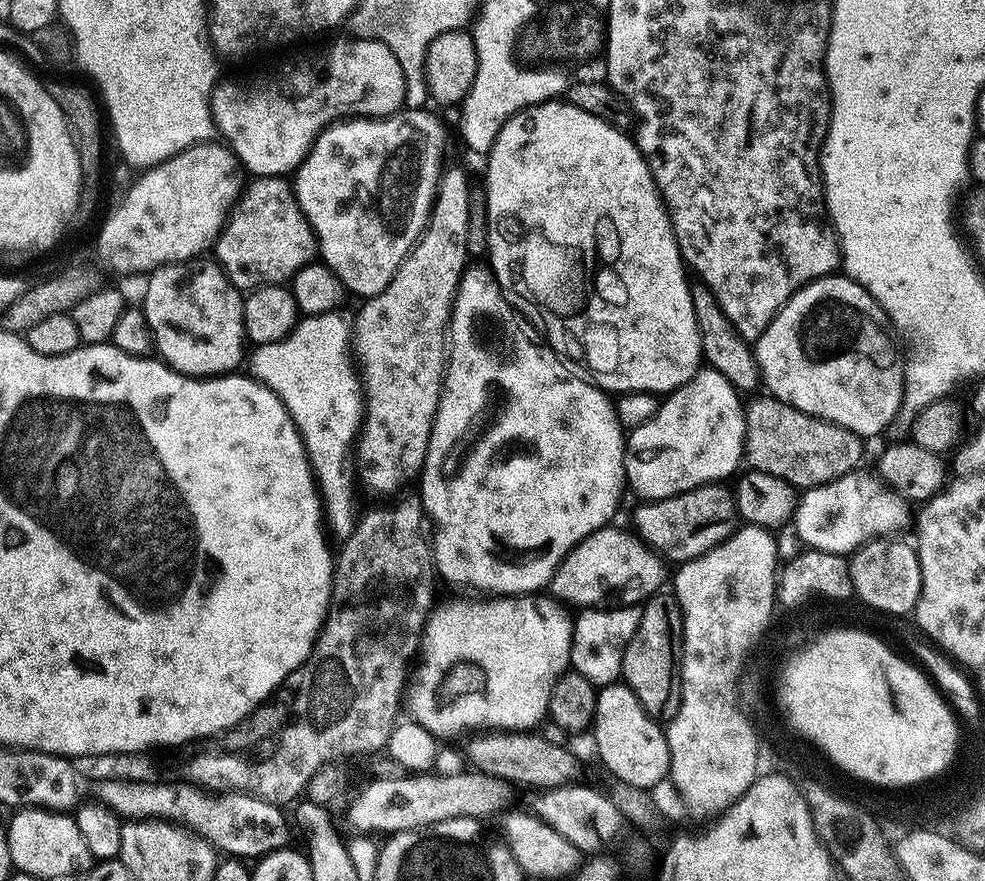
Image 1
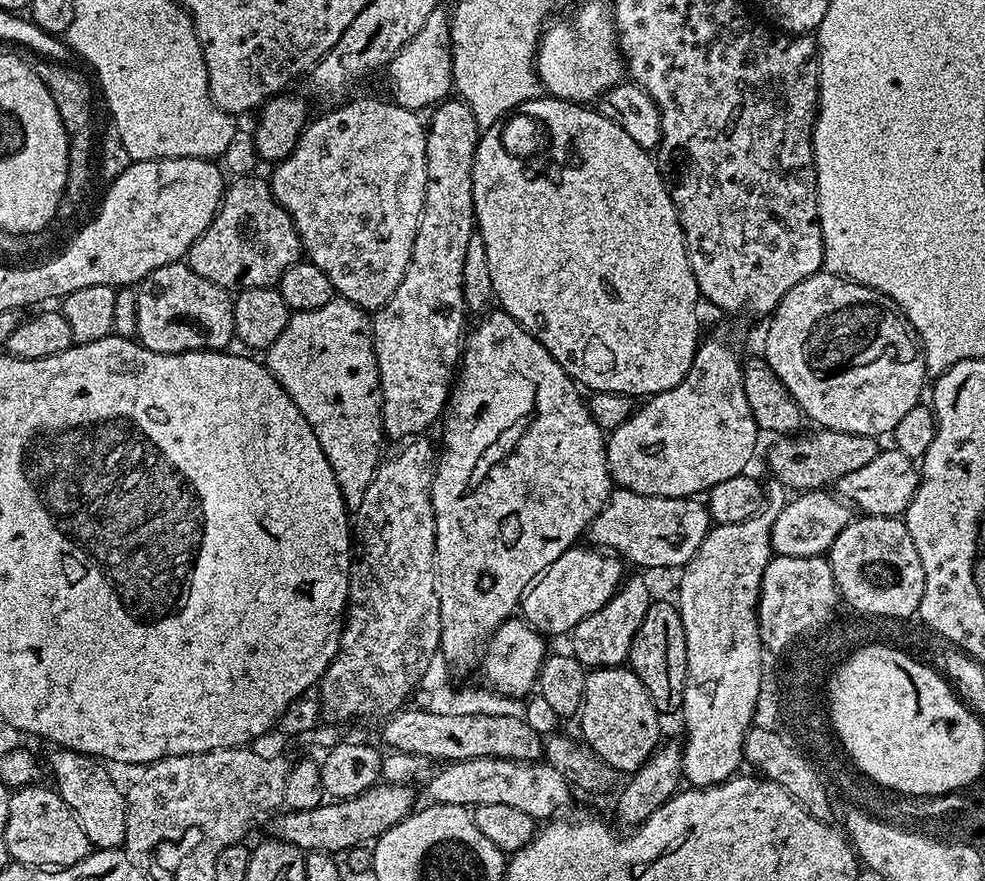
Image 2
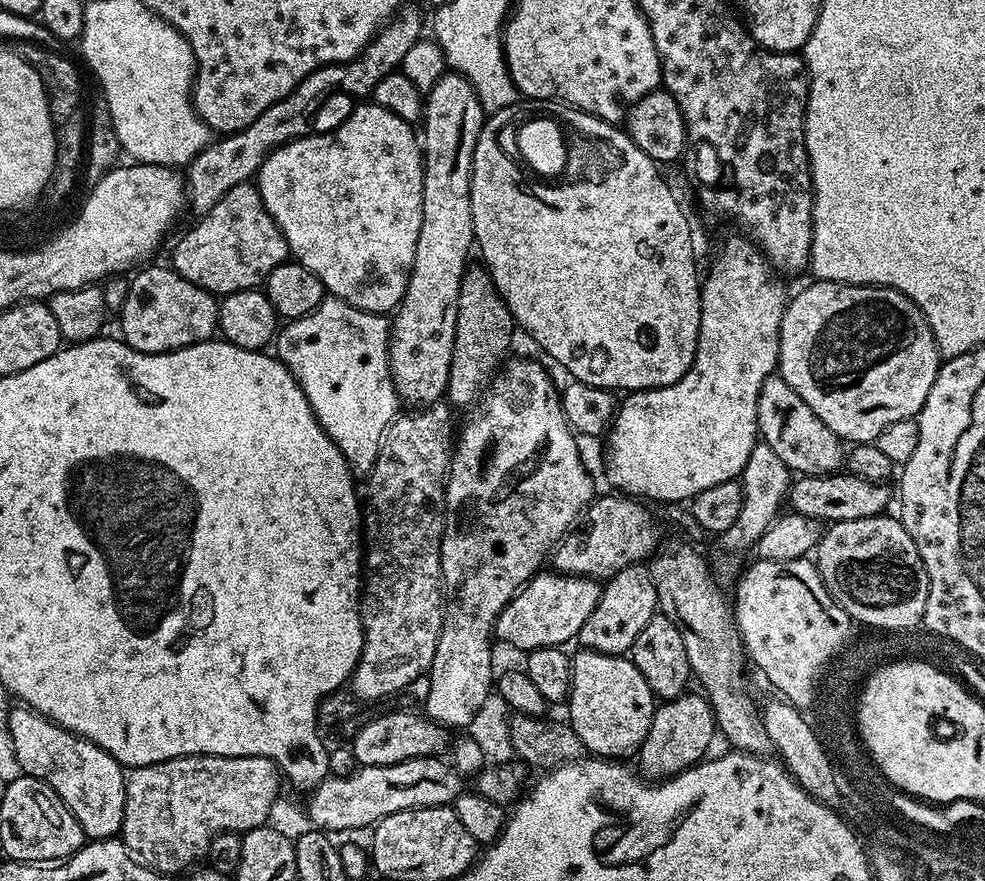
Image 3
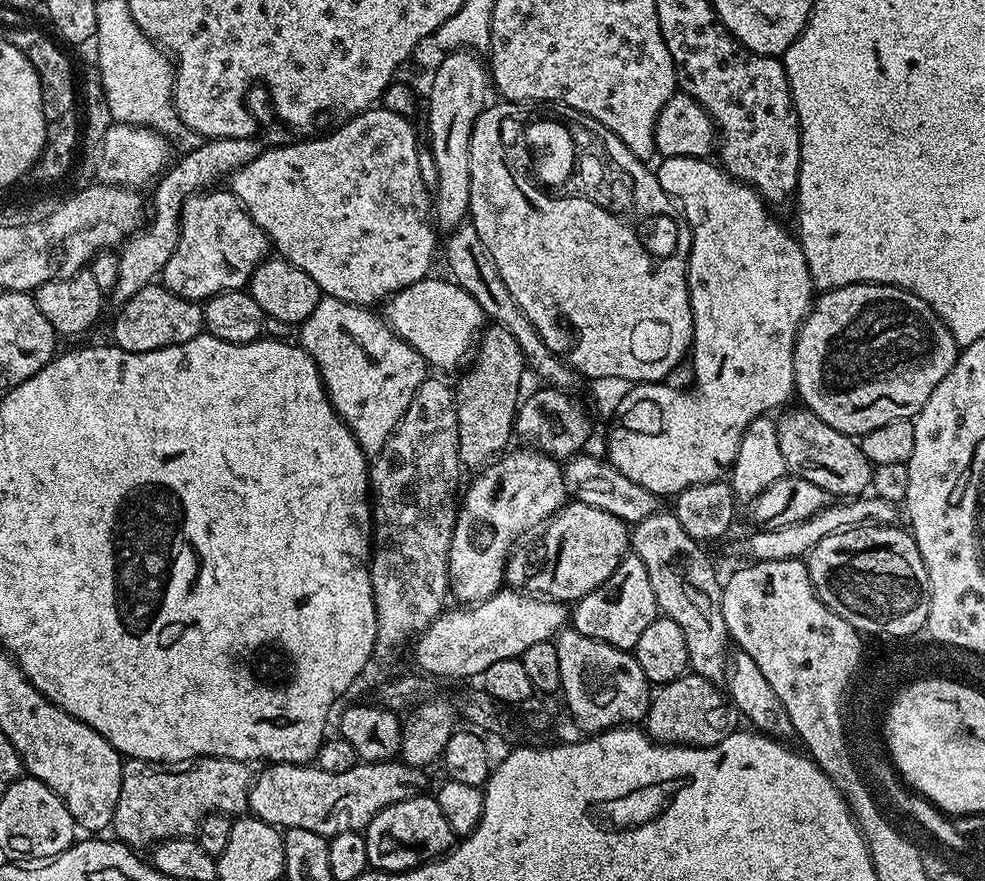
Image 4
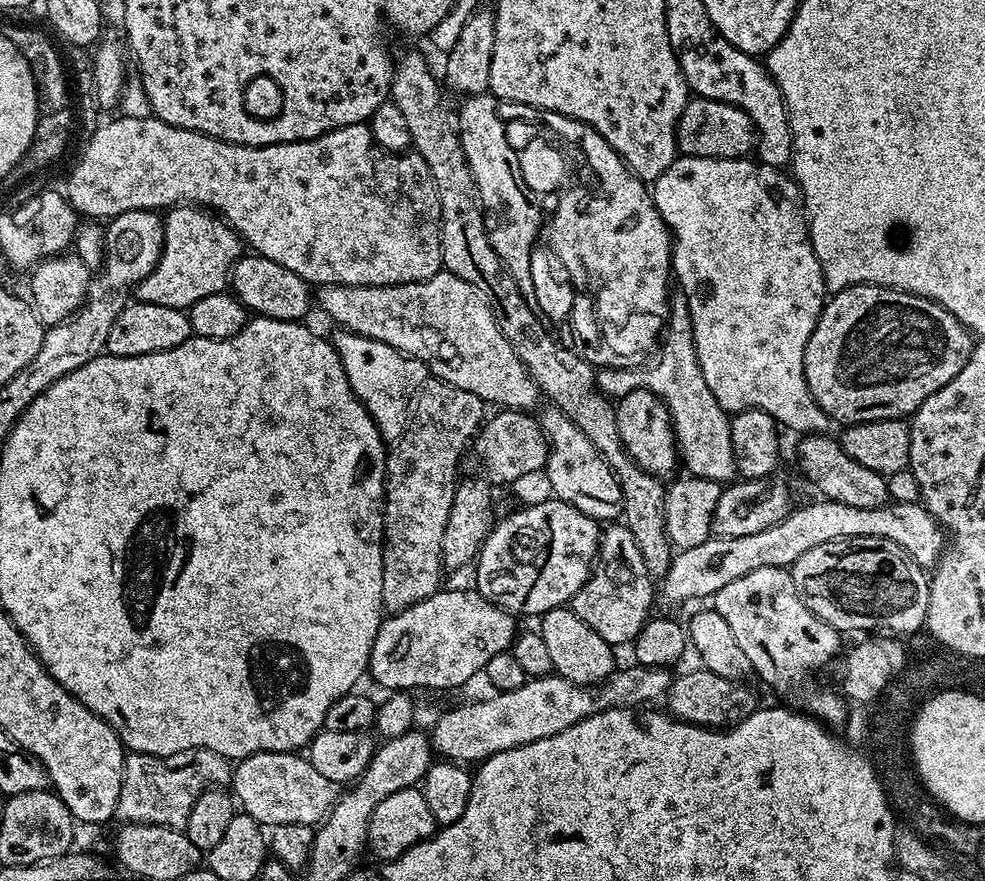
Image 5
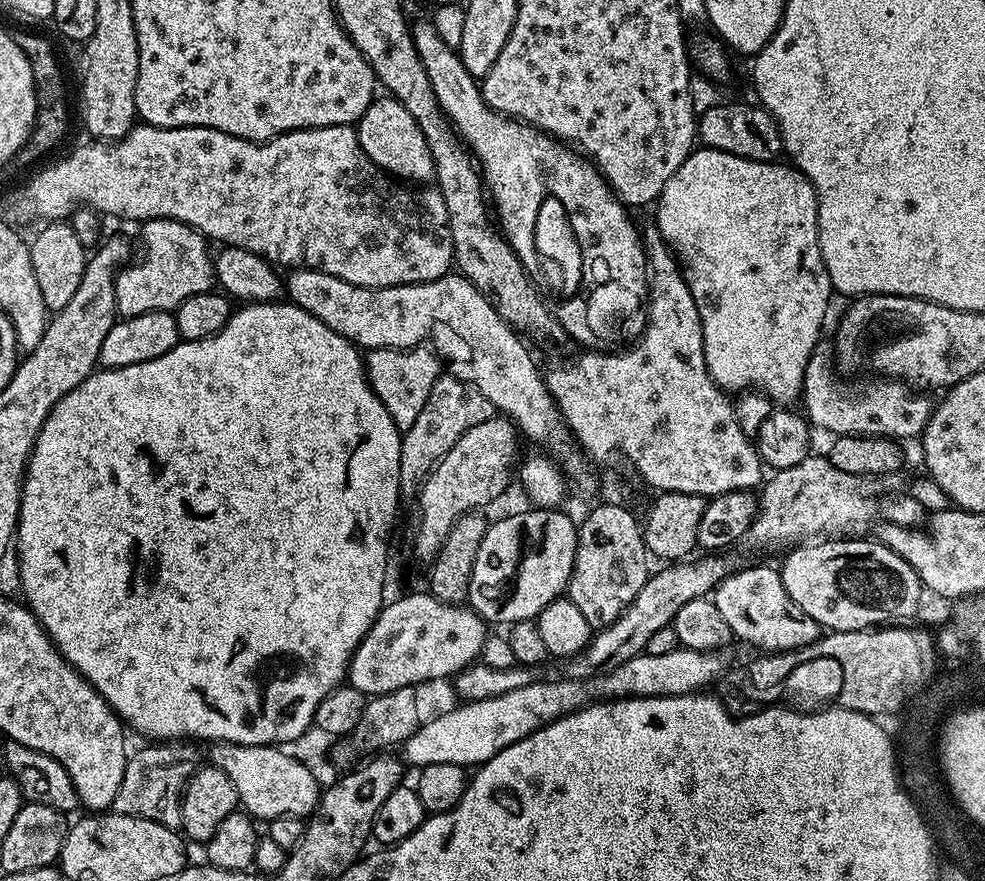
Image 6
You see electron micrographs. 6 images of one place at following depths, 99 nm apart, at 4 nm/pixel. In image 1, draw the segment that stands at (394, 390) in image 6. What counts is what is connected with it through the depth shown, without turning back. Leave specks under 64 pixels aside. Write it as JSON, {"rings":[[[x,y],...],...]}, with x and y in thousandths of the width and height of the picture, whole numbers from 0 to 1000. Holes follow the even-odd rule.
{"rings":[[[340,353],[322,359],[309,359],[290,384],[282,388],[259,392],[254,400],[254,409],[256,404],[254,422],[290,461],[298,484],[309,499],[313,522],[316,523],[317,533],[321,538],[327,566],[327,583],[331,589],[332,598],[338,610],[342,608],[342,614],[348,615],[357,608],[363,589],[361,545],[357,541],[357,522],[359,527],[359,510],[368,490],[372,455],[368,427],[359,412],[359,377],[354,364],[352,368],[345,358],[344,353]]]}

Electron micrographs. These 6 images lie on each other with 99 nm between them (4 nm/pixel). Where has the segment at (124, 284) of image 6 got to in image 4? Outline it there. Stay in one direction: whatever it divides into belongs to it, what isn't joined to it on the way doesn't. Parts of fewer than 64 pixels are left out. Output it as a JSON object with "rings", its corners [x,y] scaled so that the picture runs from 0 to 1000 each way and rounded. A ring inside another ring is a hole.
{"rings":[[[211,216],[189,225],[183,240],[183,269],[164,310],[166,326],[190,341],[206,343],[223,331],[247,328],[274,286],[267,261],[234,216]]]}

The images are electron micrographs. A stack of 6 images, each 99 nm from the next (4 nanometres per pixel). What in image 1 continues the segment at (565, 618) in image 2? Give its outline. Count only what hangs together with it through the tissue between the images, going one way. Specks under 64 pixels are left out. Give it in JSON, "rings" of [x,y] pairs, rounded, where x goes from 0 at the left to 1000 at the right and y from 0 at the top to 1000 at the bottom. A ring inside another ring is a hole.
{"rings":[[[614,597],[599,605],[591,615],[587,615],[579,625],[573,630],[564,650],[560,653],[558,659],[558,672],[565,682],[577,686],[589,686],[588,688],[609,688],[614,684],[616,677],[621,677],[626,672],[628,679],[636,686],[650,686],[658,680],[659,677],[671,671],[674,658],[675,637],[667,631],[649,607],[641,603],[632,604],[626,597]]]}

